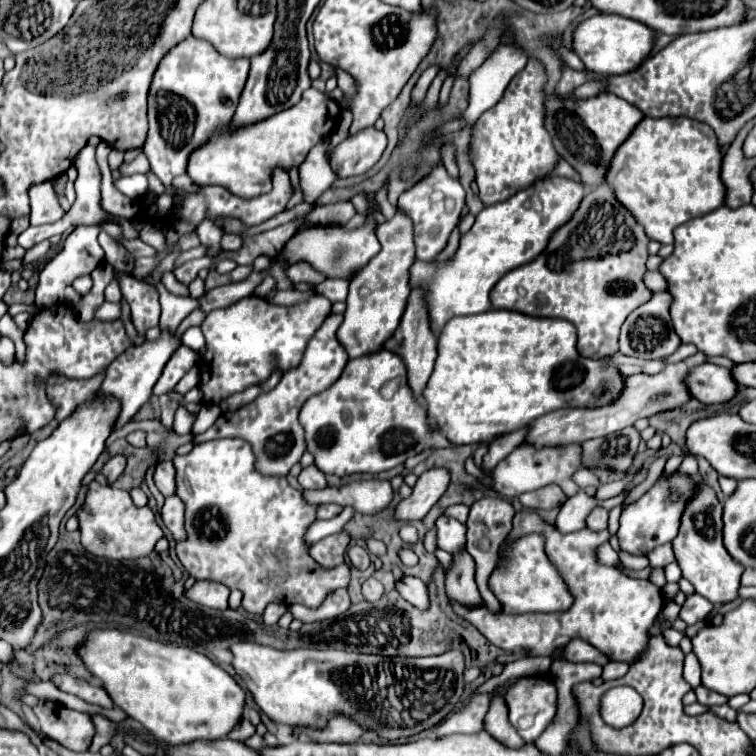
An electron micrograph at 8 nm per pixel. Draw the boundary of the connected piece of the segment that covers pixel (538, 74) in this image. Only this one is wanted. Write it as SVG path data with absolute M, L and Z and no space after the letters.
M530 58L526 68L508 84L502 100L492 110L486 110L472 128L470 162L476 170L480 200L486 206L502 202L530 186L536 178L550 172L558 160L552 136L544 126L546 100L550 98L544 92L546 80L544 64L538 58Z

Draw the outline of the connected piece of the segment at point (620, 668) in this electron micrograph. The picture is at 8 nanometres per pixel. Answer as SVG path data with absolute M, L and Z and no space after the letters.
M608 662L604 666L604 672L602 672L602 678L604 680L614 680L614 678L622 678L626 672L628 672L630 664L628 662Z

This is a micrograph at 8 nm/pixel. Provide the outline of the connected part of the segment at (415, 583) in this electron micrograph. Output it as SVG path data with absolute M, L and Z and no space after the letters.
M406 576L402 582L398 582L398 592L402 594L402 598L406 598L412 606L416 606L418 610L426 612L430 608L430 598L428 598L428 588L420 578L412 578Z

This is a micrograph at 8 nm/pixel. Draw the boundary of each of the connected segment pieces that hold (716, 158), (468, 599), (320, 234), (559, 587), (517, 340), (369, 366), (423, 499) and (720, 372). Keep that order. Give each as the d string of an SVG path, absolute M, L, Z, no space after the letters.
M684 116L644 118L618 148L606 182L614 184L618 200L634 212L652 240L672 244L676 226L726 204L726 186L720 178L722 158L718 138L708 124Z
M468 552L454 554L452 568L446 574L446 594L466 608L480 608L484 604L474 582L474 560Z
M369 193L367 196L368 208L365 215L366 224L362 228L356 230L344 230L342 226L314 226L308 228L300 234L294 234L288 244L284 246L284 250L280 252L280 256L290 256L290 264L298 262L298 260L306 260L310 264L314 264L314 268L318 268L320 272L324 272L328 278L350 278L354 276L362 266L368 264L368 260L372 256L376 256L380 252L380 242L374 236L374 232L370 230L370 223L376 224L372 220L372 202L374 202L375 194Z
M524 534L518 540L506 538L500 546L500 564L490 574L490 590L502 604L504 614L528 612L566 612L574 604L574 596L546 554L544 534Z
M490 310L450 320L438 336L438 358L424 388L428 416L456 446L488 444L502 434L526 428L532 420L560 408L602 408L620 398L626 378L606 358L586 358L576 350L576 328L562 318L526 316L514 310Z
M382 350L378 356L366 356L366 360L348 360L342 376L326 390L310 396L300 408L300 424L306 432L306 450L314 456L314 464L324 474L378 474L404 464L406 458L422 452L424 448L448 448L450 442L440 432L428 430L428 416L424 404L416 402L408 384L406 368L402 360Z
M432 468L424 472L416 486L412 488L412 494L394 508L394 520L398 522L422 522L424 516L430 512L430 508L440 500L446 486L450 482L450 476L444 468Z
M702 364L698 372L690 372L690 392L694 392L694 398L702 404L722 404L732 400L740 386L734 380L732 372L728 368L716 366L716 364Z

